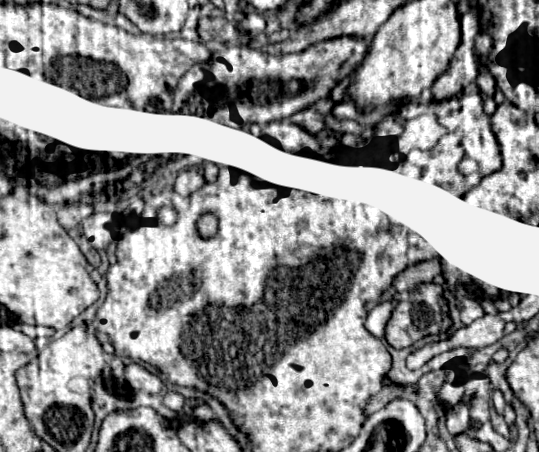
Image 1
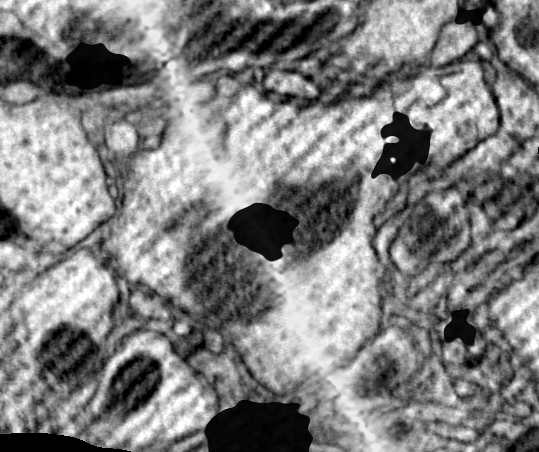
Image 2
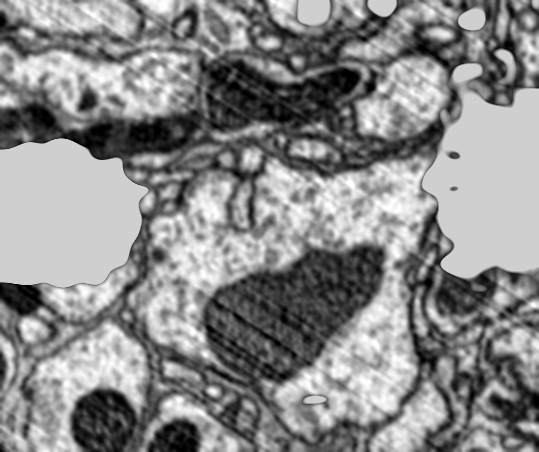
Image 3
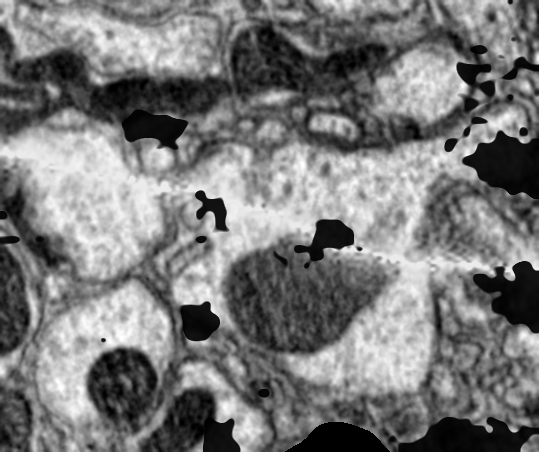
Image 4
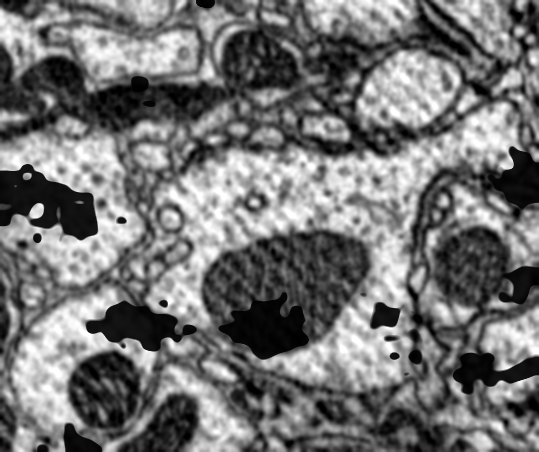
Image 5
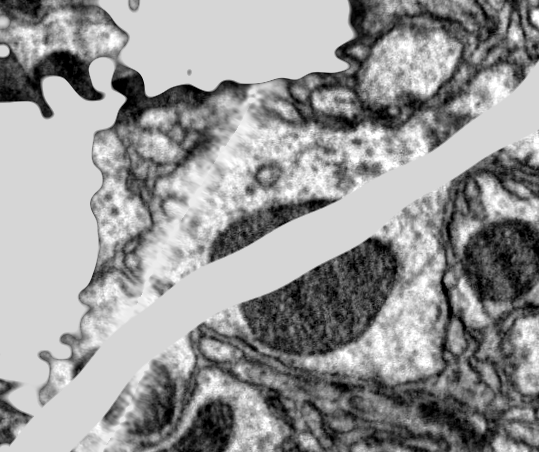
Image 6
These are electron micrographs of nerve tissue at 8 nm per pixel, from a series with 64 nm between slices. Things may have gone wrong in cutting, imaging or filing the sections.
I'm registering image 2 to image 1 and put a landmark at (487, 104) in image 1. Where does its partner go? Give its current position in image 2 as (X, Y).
(487, 70)

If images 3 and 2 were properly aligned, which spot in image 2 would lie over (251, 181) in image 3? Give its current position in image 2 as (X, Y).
(224, 113)

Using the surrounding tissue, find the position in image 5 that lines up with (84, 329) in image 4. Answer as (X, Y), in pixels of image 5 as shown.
(65, 335)

